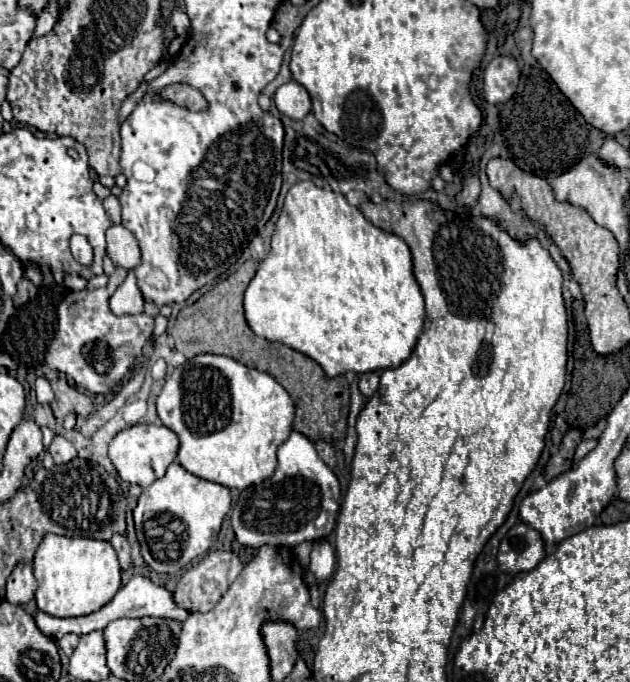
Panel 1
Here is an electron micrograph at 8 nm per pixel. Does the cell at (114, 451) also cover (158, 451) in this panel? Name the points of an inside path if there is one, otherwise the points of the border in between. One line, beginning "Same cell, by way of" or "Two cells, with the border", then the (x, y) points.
Same cell, by way of (136, 451)

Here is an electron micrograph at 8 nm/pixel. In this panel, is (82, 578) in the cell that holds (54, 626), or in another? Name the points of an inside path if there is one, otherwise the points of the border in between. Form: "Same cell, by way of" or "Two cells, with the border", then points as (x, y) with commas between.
Two cells, with the border (39, 610), (52, 615), (52, 617), (61, 618), (89, 615), (94, 613), (94, 611), (102, 609), (104, 605), (112, 601), (116, 593), (123, 586)

